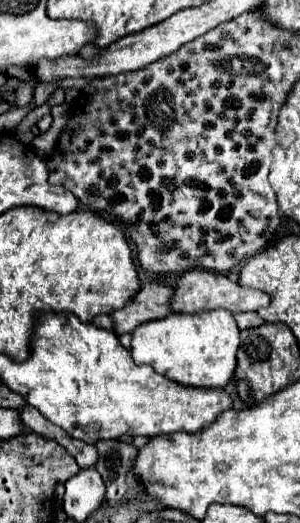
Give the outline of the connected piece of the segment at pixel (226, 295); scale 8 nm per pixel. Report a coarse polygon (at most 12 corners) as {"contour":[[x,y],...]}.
{"contour":[[208,270],[178,278],[172,310],[256,312],[270,296]]}

